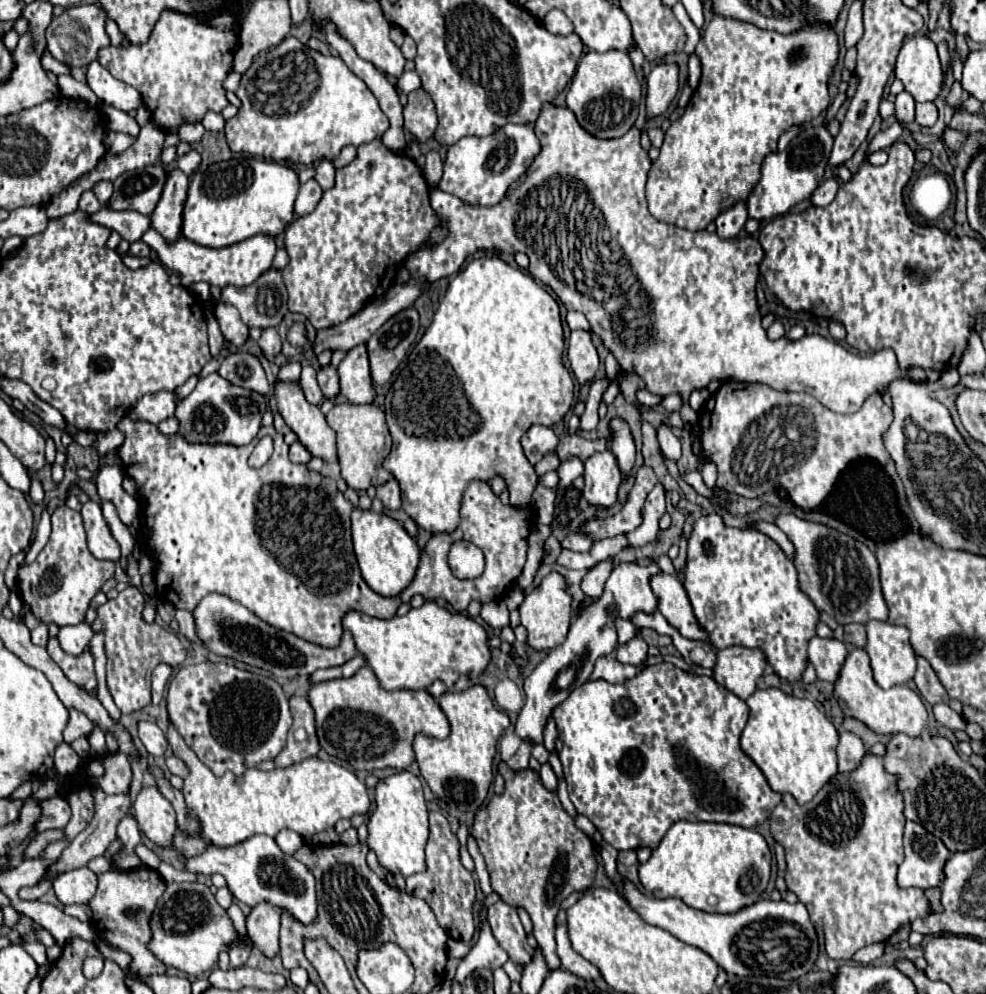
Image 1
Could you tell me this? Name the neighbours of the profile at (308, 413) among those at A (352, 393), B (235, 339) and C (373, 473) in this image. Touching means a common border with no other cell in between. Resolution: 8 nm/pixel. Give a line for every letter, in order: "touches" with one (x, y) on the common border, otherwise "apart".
A: apart
B: apart
C: touches (335, 437)

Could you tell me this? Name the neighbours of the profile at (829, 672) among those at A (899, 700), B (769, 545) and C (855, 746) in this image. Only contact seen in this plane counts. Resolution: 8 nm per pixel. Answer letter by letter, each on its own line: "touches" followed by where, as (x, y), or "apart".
A: touches (841, 667)
B: touches (807, 649)
C: apart

